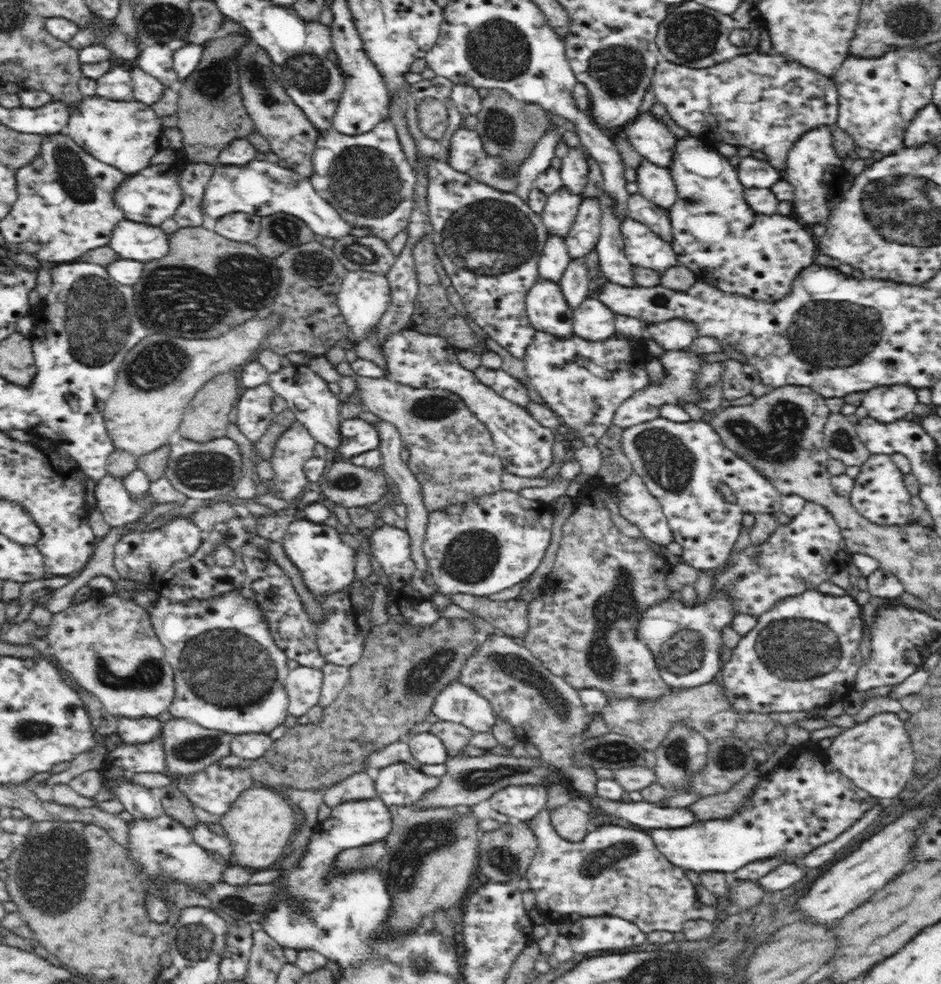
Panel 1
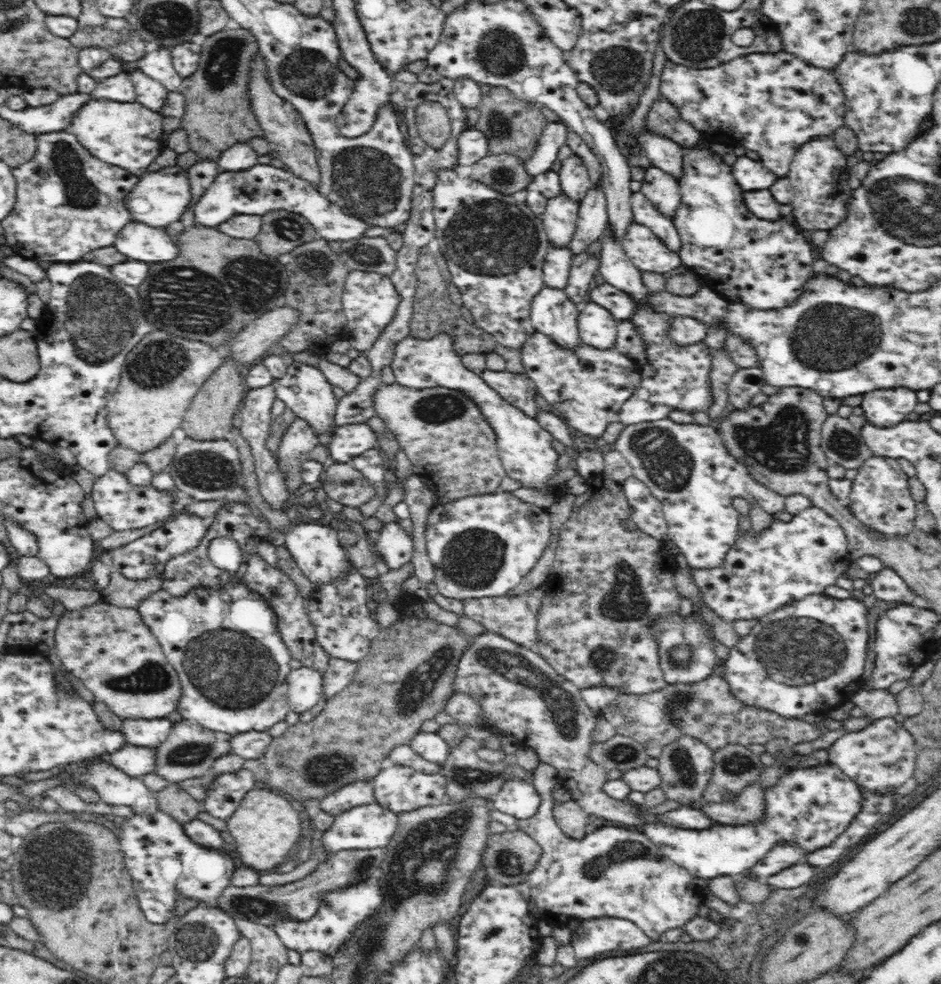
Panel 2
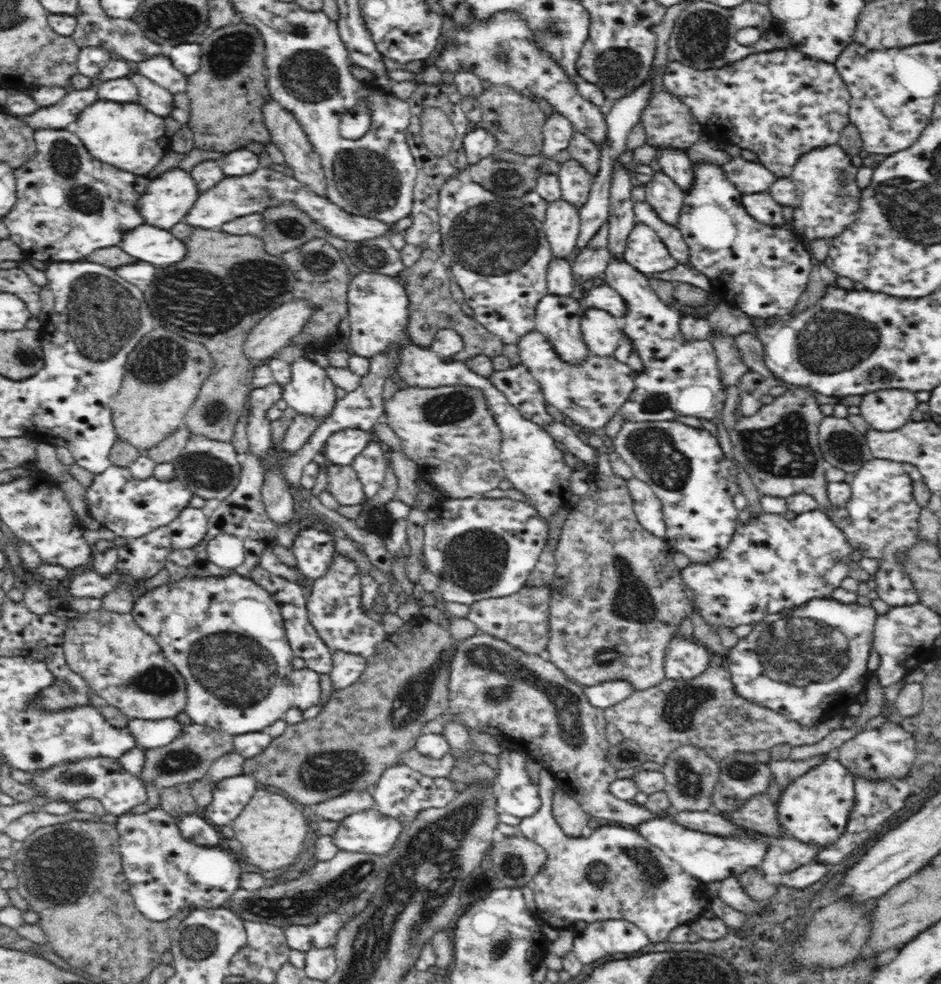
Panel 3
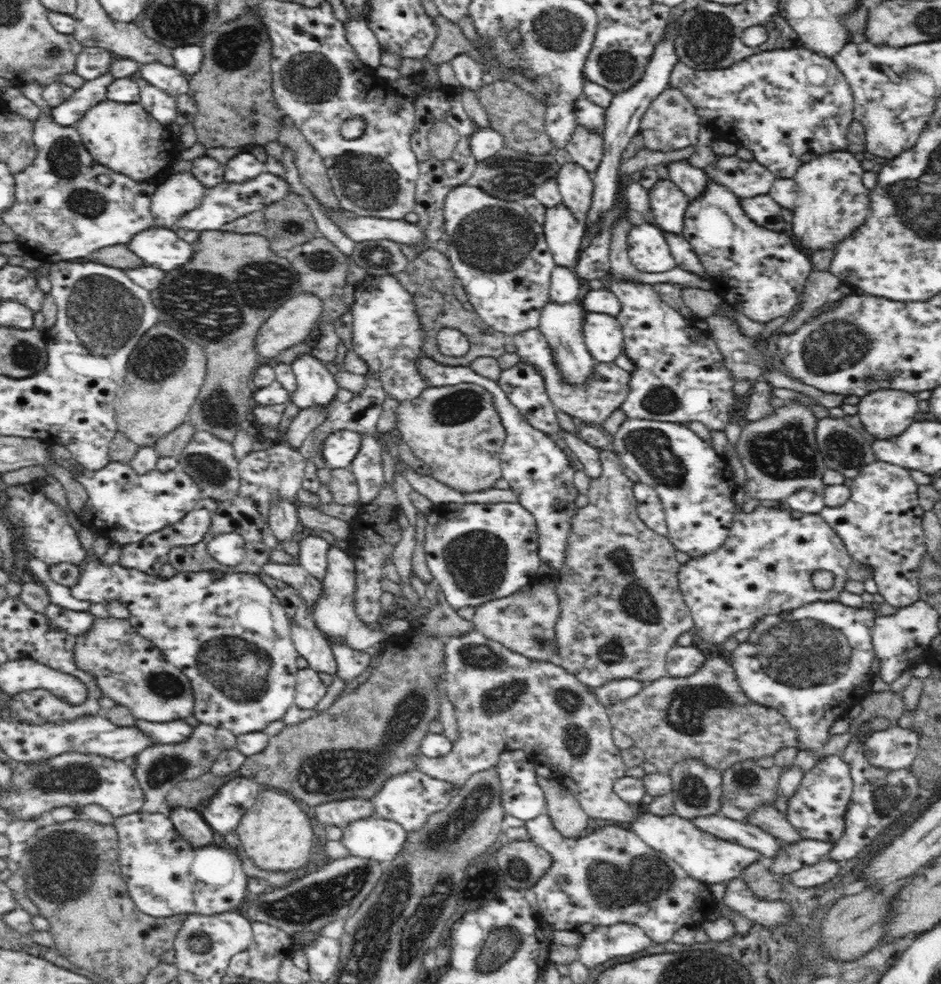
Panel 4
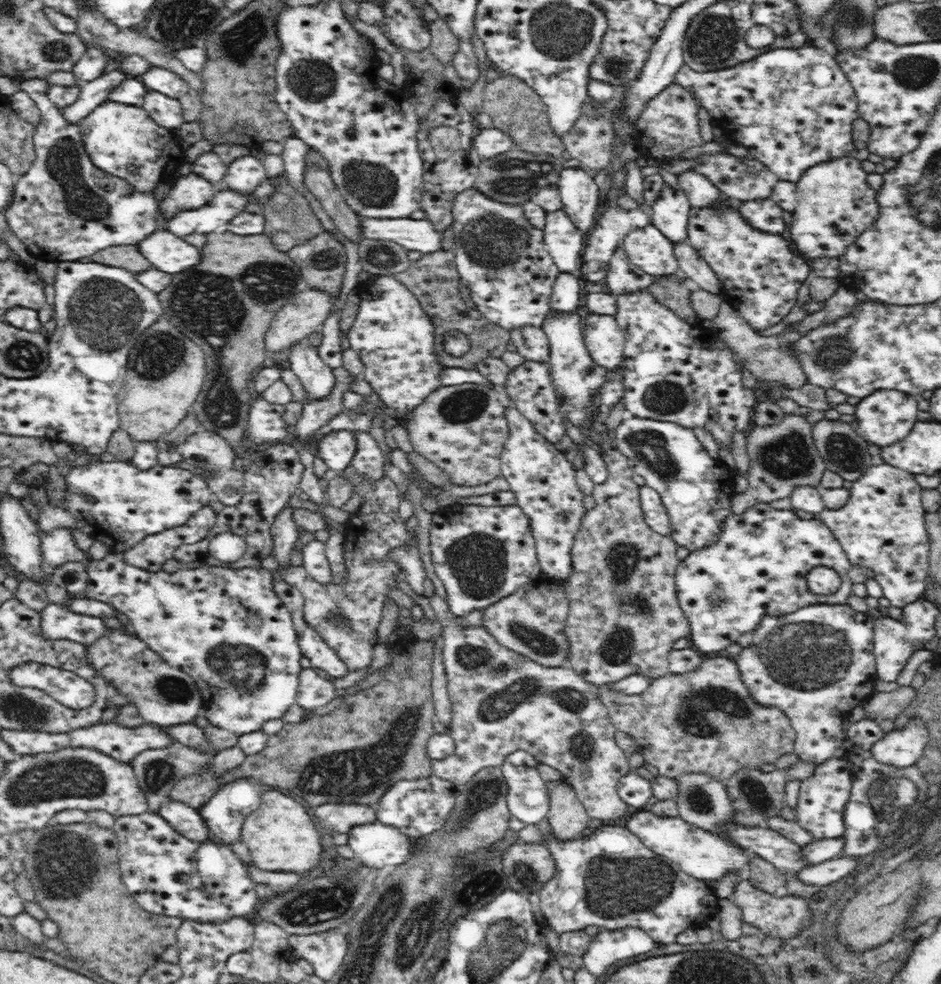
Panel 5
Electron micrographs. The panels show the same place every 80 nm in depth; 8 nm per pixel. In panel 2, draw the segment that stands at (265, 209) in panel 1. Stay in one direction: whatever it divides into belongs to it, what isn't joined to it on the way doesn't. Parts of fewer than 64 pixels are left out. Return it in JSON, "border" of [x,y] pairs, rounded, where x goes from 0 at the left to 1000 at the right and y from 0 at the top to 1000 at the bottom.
{"border":[[[272,167],[253,176],[234,174],[225,188],[206,207],[205,217],[210,229],[226,233],[253,217],[261,216],[278,222],[282,217],[294,213],[312,214],[318,217],[336,234],[339,241],[346,245],[384,242],[386,236],[392,232],[392,228],[385,223],[375,222],[350,205],[334,189],[323,184],[323,181],[317,181],[308,173],[292,171],[287,167]]]}

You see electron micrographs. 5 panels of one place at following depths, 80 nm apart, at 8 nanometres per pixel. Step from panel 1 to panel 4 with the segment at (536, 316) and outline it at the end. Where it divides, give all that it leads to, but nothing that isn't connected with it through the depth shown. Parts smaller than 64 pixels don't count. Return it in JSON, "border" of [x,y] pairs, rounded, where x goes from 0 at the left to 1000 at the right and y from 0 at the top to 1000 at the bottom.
{"border":[[[587,305],[574,315],[572,334],[580,342],[586,354],[589,368],[597,380],[597,387],[603,391],[618,391],[629,384],[629,376],[633,368],[627,360],[622,346],[620,345],[620,327],[624,318],[616,306],[604,307],[603,309],[591,308]]]}

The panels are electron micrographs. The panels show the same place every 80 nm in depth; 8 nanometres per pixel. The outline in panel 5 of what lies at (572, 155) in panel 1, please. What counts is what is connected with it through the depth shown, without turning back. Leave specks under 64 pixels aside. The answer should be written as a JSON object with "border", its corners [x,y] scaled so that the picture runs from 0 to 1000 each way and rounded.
{"border":[[[599,171],[595,177],[592,191],[598,212],[615,237],[625,240],[633,228],[633,217],[638,209],[634,187],[629,177],[616,171]]]}

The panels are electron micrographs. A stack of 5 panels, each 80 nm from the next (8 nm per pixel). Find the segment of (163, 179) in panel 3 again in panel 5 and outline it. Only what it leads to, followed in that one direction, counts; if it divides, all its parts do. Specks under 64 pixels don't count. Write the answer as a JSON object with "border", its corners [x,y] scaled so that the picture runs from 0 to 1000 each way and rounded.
{"border":[[[205,175],[200,179],[187,180],[179,197],[168,205],[167,213],[176,225],[180,225],[191,214],[222,208],[232,192],[233,188],[225,187]]]}

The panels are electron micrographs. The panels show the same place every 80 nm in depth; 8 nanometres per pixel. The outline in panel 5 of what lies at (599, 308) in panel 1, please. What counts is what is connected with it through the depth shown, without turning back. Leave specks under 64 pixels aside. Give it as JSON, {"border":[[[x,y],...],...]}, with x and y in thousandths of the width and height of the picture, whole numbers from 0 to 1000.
{"border":[[[627,318],[620,329],[622,351],[632,370],[649,378],[660,378],[664,339],[654,321]]]}

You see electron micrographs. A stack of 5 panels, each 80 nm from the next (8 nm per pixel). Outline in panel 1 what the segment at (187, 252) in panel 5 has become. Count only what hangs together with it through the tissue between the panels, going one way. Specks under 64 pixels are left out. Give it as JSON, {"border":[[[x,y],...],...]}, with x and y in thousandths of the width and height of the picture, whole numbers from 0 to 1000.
{"border":[[[138,224],[130,225],[125,234],[121,234],[121,242],[117,242],[117,252],[128,256],[128,263],[168,264],[179,256],[180,239],[169,231],[153,229]]]}

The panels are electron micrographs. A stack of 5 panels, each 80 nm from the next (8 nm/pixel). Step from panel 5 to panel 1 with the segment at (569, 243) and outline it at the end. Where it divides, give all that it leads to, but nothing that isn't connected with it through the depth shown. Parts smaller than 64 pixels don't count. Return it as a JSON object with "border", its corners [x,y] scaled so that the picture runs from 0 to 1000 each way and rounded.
{"border":[[[600,191],[581,199],[581,205],[574,220],[581,235],[600,243],[612,225],[620,201],[607,197]]]}

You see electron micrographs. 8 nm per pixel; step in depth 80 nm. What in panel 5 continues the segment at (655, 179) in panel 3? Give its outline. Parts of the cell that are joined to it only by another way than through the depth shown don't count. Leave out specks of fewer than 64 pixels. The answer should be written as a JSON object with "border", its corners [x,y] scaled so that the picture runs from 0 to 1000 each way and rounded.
{"border":[[[707,189],[702,192],[692,212],[692,229],[701,234],[710,245],[716,248],[730,246],[734,206],[728,196],[719,190]]]}

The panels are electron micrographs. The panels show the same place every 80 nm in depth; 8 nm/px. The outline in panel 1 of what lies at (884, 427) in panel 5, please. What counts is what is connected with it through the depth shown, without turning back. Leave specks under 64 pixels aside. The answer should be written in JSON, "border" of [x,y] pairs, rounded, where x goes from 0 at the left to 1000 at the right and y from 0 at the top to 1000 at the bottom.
{"border":[[[948,391],[921,396],[915,412],[925,424],[944,432],[967,421],[976,409],[974,395],[967,391]]]}

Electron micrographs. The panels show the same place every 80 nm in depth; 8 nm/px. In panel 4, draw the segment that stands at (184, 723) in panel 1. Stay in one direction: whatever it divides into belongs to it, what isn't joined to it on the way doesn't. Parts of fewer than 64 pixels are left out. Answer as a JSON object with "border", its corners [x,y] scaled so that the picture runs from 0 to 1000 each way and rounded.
{"border":[[[211,735],[208,738],[204,738],[202,750],[198,750],[196,754],[180,757],[159,757],[158,760],[147,765],[143,770],[146,772],[142,778],[143,789],[154,807],[153,819],[148,825],[179,826],[180,823],[176,821],[175,814],[179,803],[187,799],[191,794],[210,792],[222,786],[231,768],[239,762],[249,760],[250,753],[250,746],[244,744],[244,742]]]}

